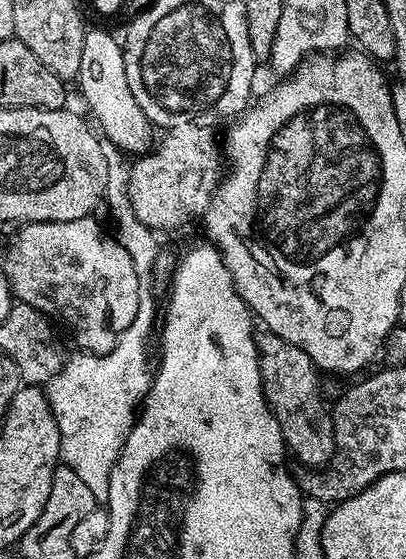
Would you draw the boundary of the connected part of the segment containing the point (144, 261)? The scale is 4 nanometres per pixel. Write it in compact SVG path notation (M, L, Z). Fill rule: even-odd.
M114 162L106 181L105 205L110 205L114 217L113 233L118 243L128 252L132 268L136 268L138 281L138 307L136 320L124 328L116 348L107 354L87 354L78 352L67 357L66 365L51 382L45 383L46 398L54 413L60 432L60 458L65 466L72 468L80 480L92 488L95 503L105 503L110 483L110 470L126 443L130 429L134 427L136 415L144 401L144 388L152 381L152 370L148 368L146 353L150 350L150 332L155 331L154 294L149 290L150 273L158 260L158 242L155 231L146 227L133 215L127 205L127 191L123 183L127 181L128 166L125 162Z

